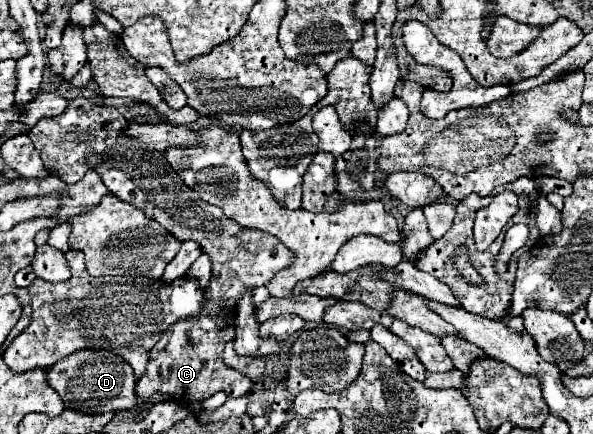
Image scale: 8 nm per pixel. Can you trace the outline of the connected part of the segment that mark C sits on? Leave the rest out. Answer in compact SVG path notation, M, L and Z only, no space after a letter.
M72 99L62 115L40 119L28 137L34 147L40 149L48 173L64 183L78 183L88 171L84 157L90 151L100 153L104 163L96 171L112 195L162 223L180 243L186 239L196 241L212 261L212 279L206 287L202 311L198 311L194 319L178 321L162 333L162 339L150 351L144 375L136 381L136 407L150 409L156 403L150 397L156 393L168 395L172 401L182 401L182 405L204 401L218 391L224 391L228 397L242 397L252 389L252 381L222 363L224 345L234 339L238 295L266 285L280 269L292 263L294 255L276 237L242 229L238 223L232 223L220 207L202 201L202 197L170 169L162 153L150 151L140 139L122 137L126 125L128 121L116 107L98 107L88 99Z

